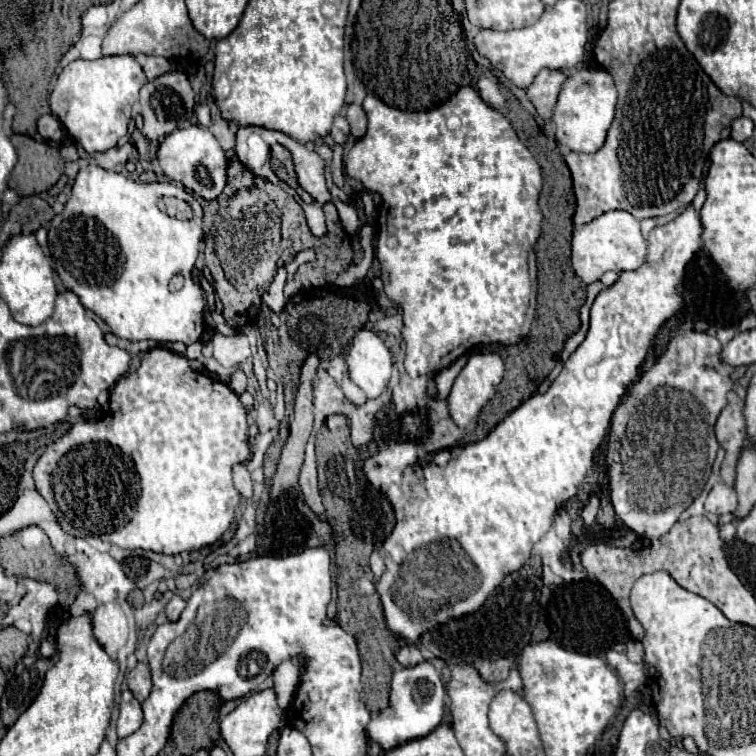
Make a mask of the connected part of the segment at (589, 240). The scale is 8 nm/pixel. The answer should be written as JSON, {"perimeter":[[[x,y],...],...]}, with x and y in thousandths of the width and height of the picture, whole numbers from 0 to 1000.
{"perimeter":[[[812,278],[791,286],[780,296],[759,304],[757,312],[757,354],[772,370],[772,376],[783,376],[796,368],[804,357],[831,360],[844,357],[857,336],[857,320],[847,307],[847,294],[833,286],[833,280]]]}

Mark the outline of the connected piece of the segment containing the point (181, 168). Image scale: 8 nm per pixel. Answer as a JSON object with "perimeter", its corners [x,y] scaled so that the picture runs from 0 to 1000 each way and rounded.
{"perimeter":[[[249,167],[235,175],[228,175],[209,196],[209,217],[217,233],[241,241],[246,251],[251,251],[259,259],[267,259],[270,265],[286,265],[294,257],[302,238],[302,212],[296,206],[294,193],[272,169],[265,167]]]}

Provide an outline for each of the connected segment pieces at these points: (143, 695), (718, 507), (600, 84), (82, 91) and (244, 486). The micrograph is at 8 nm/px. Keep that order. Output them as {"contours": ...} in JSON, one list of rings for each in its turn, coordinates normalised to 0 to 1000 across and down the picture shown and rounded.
{"contours":[[[[183,876],[169,892],[167,892],[167,902],[169,902],[169,910],[177,915],[177,923],[183,929],[193,926],[198,913],[201,913],[201,899],[198,899],[198,884],[196,878],[188,878]]],[[[958,638],[944,640],[931,667],[934,677],[942,677],[942,680],[963,680],[963,677],[971,677],[974,669],[976,669],[974,648],[968,643],[960,643]]],[[[772,90],[754,98],[743,114],[730,153],[730,172],[735,185],[759,201],[788,201],[799,190],[802,175],[812,156],[812,143],[815,143],[815,114],[802,93]]],[[[138,74],[124,82],[98,79],[77,101],[71,122],[66,124],[66,143],[106,196],[114,201],[143,198],[169,175],[175,138],[181,135],[185,116],[193,108],[177,74]]],[[[323,614],[310,616],[310,643],[323,659],[333,659],[333,632]]]]}

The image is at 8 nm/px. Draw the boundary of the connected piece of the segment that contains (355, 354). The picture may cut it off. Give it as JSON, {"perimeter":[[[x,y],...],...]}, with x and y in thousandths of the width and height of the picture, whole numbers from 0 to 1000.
{"perimeter":[[[476,434],[468,442],[458,481],[463,503],[474,508],[487,521],[487,526],[503,524],[503,519],[513,511],[519,492],[519,468],[497,439]]]}

